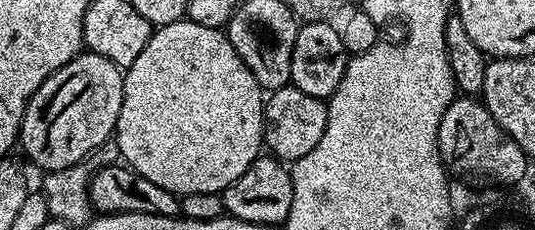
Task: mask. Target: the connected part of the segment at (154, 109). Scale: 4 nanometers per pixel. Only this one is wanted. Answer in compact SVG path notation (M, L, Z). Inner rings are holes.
M184 19L177 20L154 31L150 35L148 46L144 46L144 50L140 50L136 62L132 62L132 66L125 69L122 82L122 105L120 106L116 139L121 159L135 172L139 172L144 178L148 178L148 182L156 182L156 186L164 186L164 190L174 193L179 198L188 194L208 194L209 192L221 194L229 184L236 182L236 178L240 178L240 174L244 174L244 170L248 170L248 166L252 166L252 162L258 159L263 151L263 119L264 89L256 82L252 70L248 70L248 66L244 66L240 54L236 54L229 35L223 29L196 26L196 22Z

